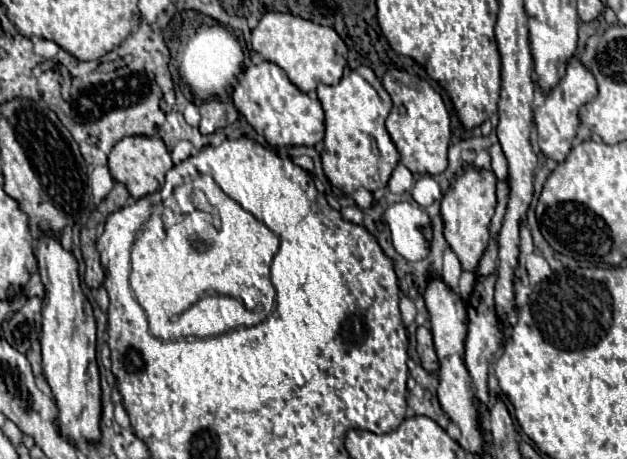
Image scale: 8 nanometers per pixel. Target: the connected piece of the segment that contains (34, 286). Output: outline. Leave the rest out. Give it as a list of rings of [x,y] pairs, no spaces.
[[[34,274],[34,276],[28,280],[28,284],[26,284],[24,292],[26,292],[26,296],[28,296],[28,298],[34,298],[34,296],[44,298],[44,286],[42,286],[42,282],[40,282],[40,276],[38,276],[38,274]]]

